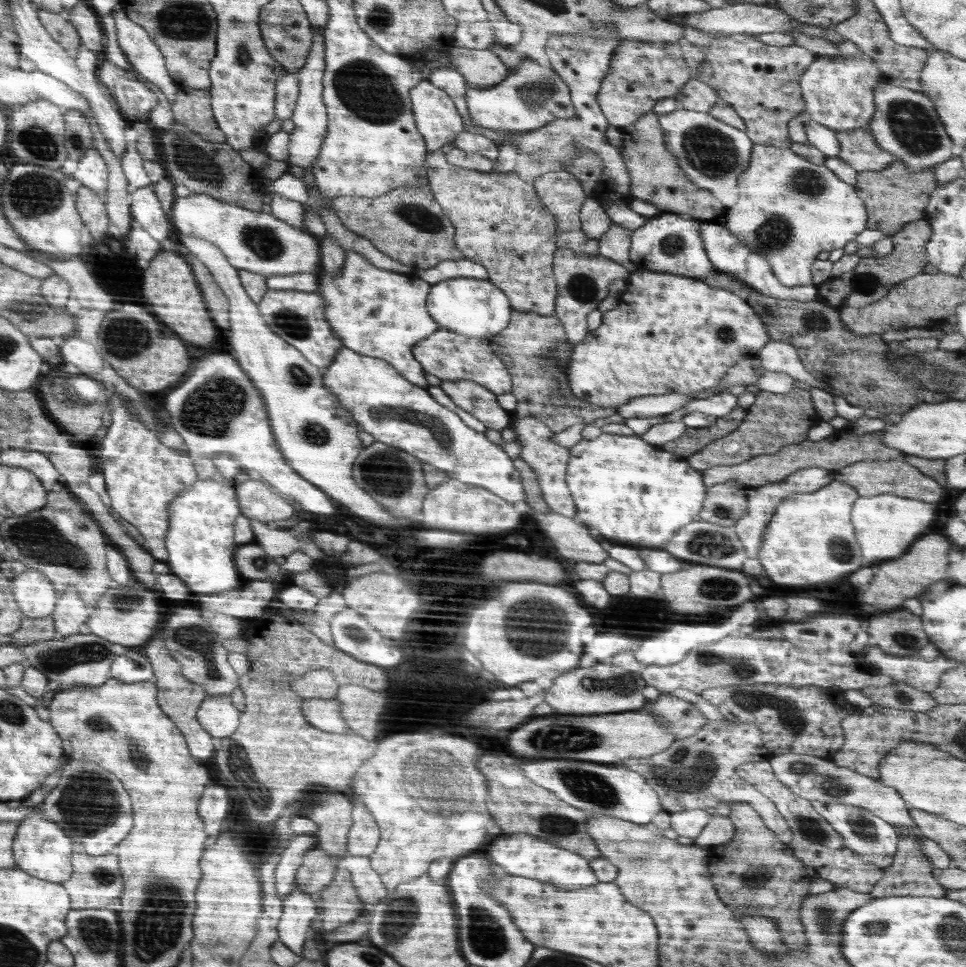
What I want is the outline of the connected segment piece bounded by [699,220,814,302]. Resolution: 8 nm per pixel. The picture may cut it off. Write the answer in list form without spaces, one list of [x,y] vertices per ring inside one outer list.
[[[700,220],[699,231],[710,263],[719,273],[736,277],[739,281],[745,282],[749,287],[766,296],[773,296],[774,298],[784,300],[799,300],[800,302],[814,298],[814,289],[808,286],[784,286],[776,276],[774,276],[774,273],[772,273],[770,263],[766,261],[766,257],[760,256],[760,254],[754,254],[756,250],[748,250],[745,242],[740,240],[736,234],[732,234],[723,222],[706,222]]]

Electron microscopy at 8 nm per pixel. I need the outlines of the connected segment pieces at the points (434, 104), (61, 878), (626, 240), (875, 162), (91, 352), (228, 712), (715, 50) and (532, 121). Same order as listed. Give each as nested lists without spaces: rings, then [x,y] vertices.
[[[423,79],[409,95],[415,124],[428,154],[449,145],[464,131],[462,115],[444,89]]]
[[[30,813],[20,822],[20,828],[12,844],[16,866],[28,871],[40,879],[61,884],[73,875],[71,856],[73,855],[73,840],[48,817],[42,813]]]
[[[612,222],[612,225],[605,234],[598,239],[598,242],[600,255],[612,259],[624,268],[631,266],[629,255],[631,249],[631,237],[628,229],[624,229],[616,222]]]
[[[866,127],[837,134],[840,143],[838,158],[859,173],[882,170],[896,160],[893,154],[880,148],[868,132],[869,128]]]
[[[72,336],[66,338],[64,344],[60,344],[60,354],[63,356],[62,364],[76,365],[84,372],[100,372],[102,370],[102,358],[98,354],[98,350],[94,350],[92,344]]]
[[[230,695],[206,697],[197,710],[197,719],[214,738],[230,737],[240,726],[240,712],[232,704]]]
[[[683,26],[684,38],[704,53],[704,62],[694,70],[693,78],[706,83],[723,100],[734,107],[745,125],[745,134],[753,144],[789,149],[792,140],[788,124],[804,111],[799,80],[817,56],[796,44],[786,47],[763,43],[752,35],[734,34],[715,37],[702,34],[692,26]]]
[[[532,60],[520,63],[518,69],[510,71],[496,86],[467,88],[465,99],[470,121],[482,129],[492,129],[500,134],[526,133],[548,125],[557,118],[575,117],[568,85],[554,69],[544,68]]]

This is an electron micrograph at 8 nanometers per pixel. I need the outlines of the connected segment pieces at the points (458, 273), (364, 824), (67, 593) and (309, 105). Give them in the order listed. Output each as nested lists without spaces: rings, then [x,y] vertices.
[[[466,257],[455,261],[442,261],[433,268],[415,271],[415,274],[421,279],[425,279],[432,286],[453,278],[464,277],[484,280],[488,278],[488,272],[484,266]]]
[[[354,796],[354,799],[351,814],[353,825],[347,836],[347,854],[369,857],[378,844],[380,832],[378,832],[376,822],[372,820],[370,812],[366,812],[361,800],[357,796]]]
[[[66,589],[60,596],[53,612],[57,637],[67,637],[80,632],[80,626],[90,617],[90,606],[84,603],[77,590]]]
[[[318,29],[313,31],[313,46],[306,58],[305,66],[296,72],[299,80],[299,95],[290,120],[294,123],[294,131],[289,138],[289,158],[294,166],[300,166],[306,170],[307,176],[311,177],[314,161],[320,152],[323,138],[327,132],[327,112],[321,95],[323,84],[323,72],[325,69],[325,38],[324,33]]]

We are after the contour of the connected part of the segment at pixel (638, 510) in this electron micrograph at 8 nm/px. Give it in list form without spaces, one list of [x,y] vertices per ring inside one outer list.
[[[601,433],[594,440],[580,439],[569,451],[565,482],[576,505],[574,520],[592,524],[604,538],[660,548],[674,537],[678,529],[694,521],[702,510],[708,490],[702,483],[702,472],[694,470],[686,460],[658,446],[650,446],[636,436]]]

